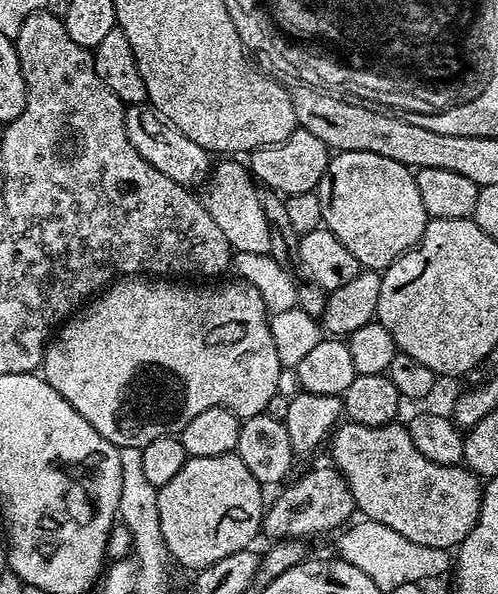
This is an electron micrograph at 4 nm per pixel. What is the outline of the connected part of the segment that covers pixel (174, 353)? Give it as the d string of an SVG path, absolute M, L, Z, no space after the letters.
M129 277L129 278L126 278L126 279L119 279L119 280L116 280L116 281L115 281L115 282L114 282L114 283L113 283L113 284L110 284L110 285L109 285L109 286L108 286L108 288L106 288L106 289L105 289L105 290L104 290L104 292L102 292L102 293L101 293L101 294L100 294L100 295L97 295L97 296L94 296L94 297L93 297L93 298L92 298L92 300L90 300L90 301L89 301L89 302L88 302L88 304L86 304L86 305L85 305L85 306L84 306L84 308L82 308L82 309L81 309L81 310L80 310L80 311L77 311L77 312L74 312L74 313L73 313L73 314L72 314L72 316L70 316L70 317L69 317L69 318L68 318L68 320L66 320L66 321L65 321L65 322L64 322L64 324L62 324L62 325L61 325L61 326L60 326L60 328L58 328L58 329L57 329L57 330L56 330L56 333L55 333L55 336L54 336L54 337L53 337L53 338L52 338L52 340L50 340L50 341L49 341L49 342L48 342L48 344L46 344L46 347L45 347L45 359L44 359L44 361L42 361L42 362L41 362L41 367L40 367L40 372L41 372L41 373L42 373L42 374L43 374L43 376L44 376L44 378L45 378L45 381L46 381L46 383L48 383L48 385L50 385L50 386L51 386L51 387L55 387L55 391L59 391L59 395L63 395L63 399L67 399L67 403L71 403L71 407L75 407L75 411L79 411L79 415L83 415L83 419L87 419L87 423L91 423L91 427L95 427L95 431L99 431L99 435L103 435L103 439L107 439L107 440L108 440L108 441L110 441L110 442L111 442L111 444L113 444L113 445L116 445L116 446L117 446L117 448L118 448L118 449L122 449L122 448L123 448L123 447L135 447L135 448L136 448L136 449L140 449L140 450L143 450L143 449L146 449L146 447L147 447L147 446L149 446L149 445L150 445L150 444L151 444L151 443L155 443L155 439L159 439L159 438L160 438L160 437L172 437L172 436L174 436L174 435L179 435L179 434L181 434L181 432L182 432L182 431L183 431L183 427L187 427L187 423L191 423L191 419L195 419L195 415L199 415L199 411L207 411L207 410L208 410L208 409L210 409L210 408L211 408L211 407L219 407L219 408L220 408L220 409L226 409L226 410L227 410L227 411L231 411L231 412L232 412L232 413L234 413L234 414L235 414L235 416L237 416L237 417L239 417L239 418L242 418L242 419L257 419L257 418L260 418L260 417L261 417L261 416L262 416L262 414L264 414L264 413L265 413L265 408L266 408L266 407L267 407L267 403L271 403L271 399L272 399L272 398L273 398L273 397L274 397L274 396L275 396L275 395L276 395L276 393L278 393L278 391L279 391L279 390L280 390L280 389L281 389L281 388L282 388L282 385L281 385L281 372L283 372L283 366L282 366L282 364L281 364L281 360L280 360L280 359L279 359L279 354L278 354L278 353L277 353L277 352L275 352L275 339L271 339L271 327L270 327L270 326L269 326L269 318L270 318L270 316L271 316L271 314L270 314L270 312L269 312L269 311L268 311L268 309L266 309L266 308L265 308L265 305L264 305L264 301L263 301L263 298L262 298L262 296L261 296L261 294L260 294L260 293L259 293L259 291L258 291L258 290L257 290L257 289L256 289L256 287L255 287L255 286L252 286L252 285L251 285L251 283L249 283L249 282L247 282L247 281L244 281L244 280L242 280L242 279L234 279L234 280L235 280L235 281L225 281L225 280L222 280L222 281L221 281L221 282L220 282L220 283L217 283L217 284L221 284L221 283L222 283L222 285L217 285L217 286L215 286L215 287L214 287L214 289L212 289L212 287L211 287L211 286L209 286L209 285L212 285L212 284L209 284L209 283L178 283L178 282L177 282L177 281L176 281L176 280L173 280L173 279L157 279L157 280L155 280L155 279L148 279L148 278L145 278L145 277Z

